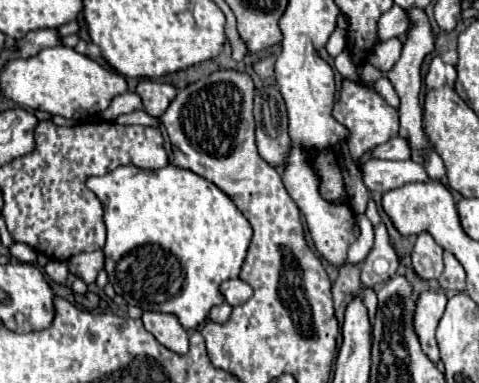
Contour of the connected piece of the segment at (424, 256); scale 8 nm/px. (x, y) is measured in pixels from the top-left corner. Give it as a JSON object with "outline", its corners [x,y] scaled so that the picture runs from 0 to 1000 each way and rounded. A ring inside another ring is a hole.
{"outline":[[[875,611],[858,658],[858,689],[875,726],[912,731],[925,710],[925,648],[904,627],[900,611]]]}

